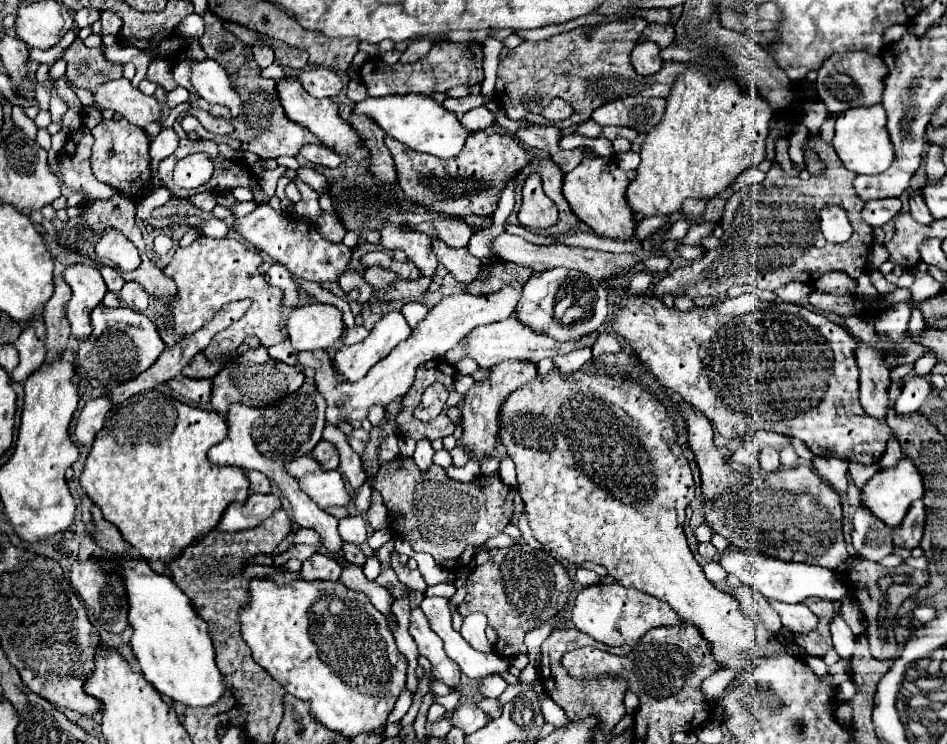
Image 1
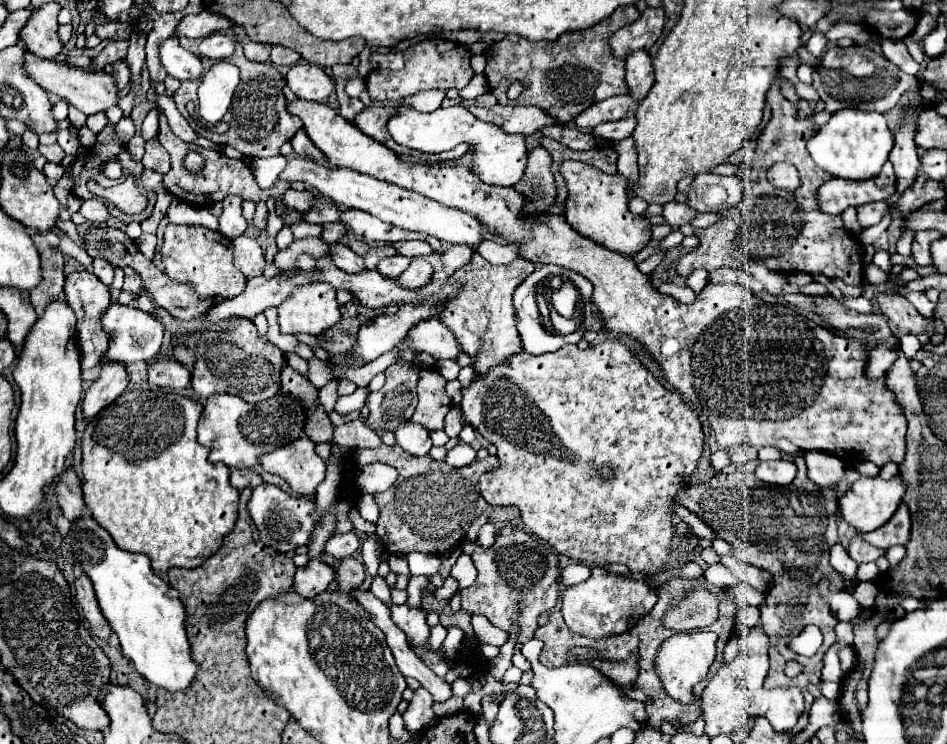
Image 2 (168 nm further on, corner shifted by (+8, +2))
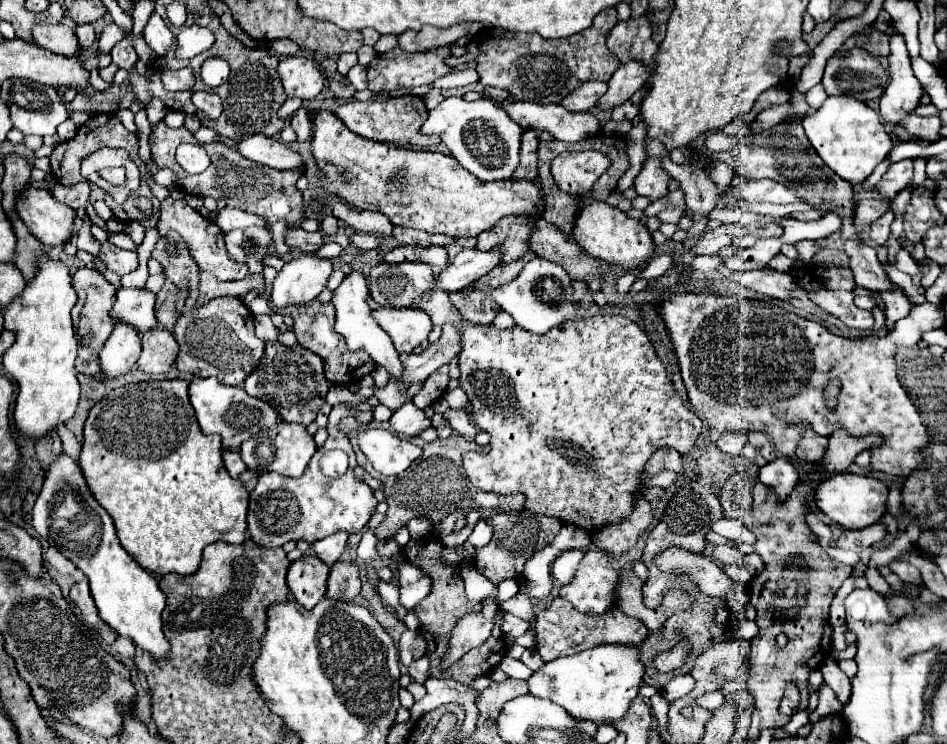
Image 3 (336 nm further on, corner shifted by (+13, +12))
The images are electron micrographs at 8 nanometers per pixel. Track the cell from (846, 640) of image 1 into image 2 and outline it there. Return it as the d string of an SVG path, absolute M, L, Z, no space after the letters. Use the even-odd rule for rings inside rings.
M850 649L840 651L840 663L842 663L842 673L848 673L856 665L856 653Z

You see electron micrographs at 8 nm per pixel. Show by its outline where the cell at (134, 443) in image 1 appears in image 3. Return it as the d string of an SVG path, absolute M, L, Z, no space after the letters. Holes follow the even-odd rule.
M173 379L173 381L143 381L143 383L129 383L125 387L117 387L113 389L107 397L103 397L99 403L93 405L93 409L89 411L89 417L85 421L85 439L83 439L83 449L81 449L81 459L79 459L81 471L85 475L85 481L89 485L89 491L93 493L93 497L97 499L97 503L113 517L117 535L121 545L139 561L141 567L145 567L147 571L155 573L155 575L165 575L165 573L179 573L179 575L189 575L193 571L197 571L199 561L201 561L201 551L205 549L205 545L215 543L215 541L225 541L225 543L243 543L247 537L247 501L249 501L249 493L245 491L243 483L239 479L233 479L227 475L223 459L221 459L221 437L219 435L203 435L197 419L195 419L195 411L189 403L189 383L181 381L181 379Z

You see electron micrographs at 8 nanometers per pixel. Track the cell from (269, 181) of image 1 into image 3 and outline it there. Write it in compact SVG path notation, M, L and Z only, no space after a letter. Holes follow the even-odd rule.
M253 135L249 139L243 139L237 145L239 145L237 151L245 159L267 165L271 169L277 169L277 171L293 171L293 169L303 171L305 169L305 161L297 151L293 151L291 147L279 143L271 137Z

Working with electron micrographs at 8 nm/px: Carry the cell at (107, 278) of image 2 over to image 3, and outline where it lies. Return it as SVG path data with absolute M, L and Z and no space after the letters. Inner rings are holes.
M87 214L83 216L83 226L75 237L75 244L78 249L85 250L93 256L97 256L101 244L91 234L91 220Z

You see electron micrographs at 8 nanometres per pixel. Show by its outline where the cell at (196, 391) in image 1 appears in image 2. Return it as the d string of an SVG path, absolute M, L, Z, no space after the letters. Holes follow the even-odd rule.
M158 355L148 363L148 383L170 389L186 389L190 385L190 371L176 359Z

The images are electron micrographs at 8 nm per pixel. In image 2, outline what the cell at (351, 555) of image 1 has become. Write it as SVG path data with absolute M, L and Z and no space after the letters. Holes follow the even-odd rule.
M354 557L344 559L344 561L338 565L338 569L336 569L338 591L350 595L352 591L356 591L356 589L362 585L364 577L366 577L364 565L362 565L358 559L354 559Z

